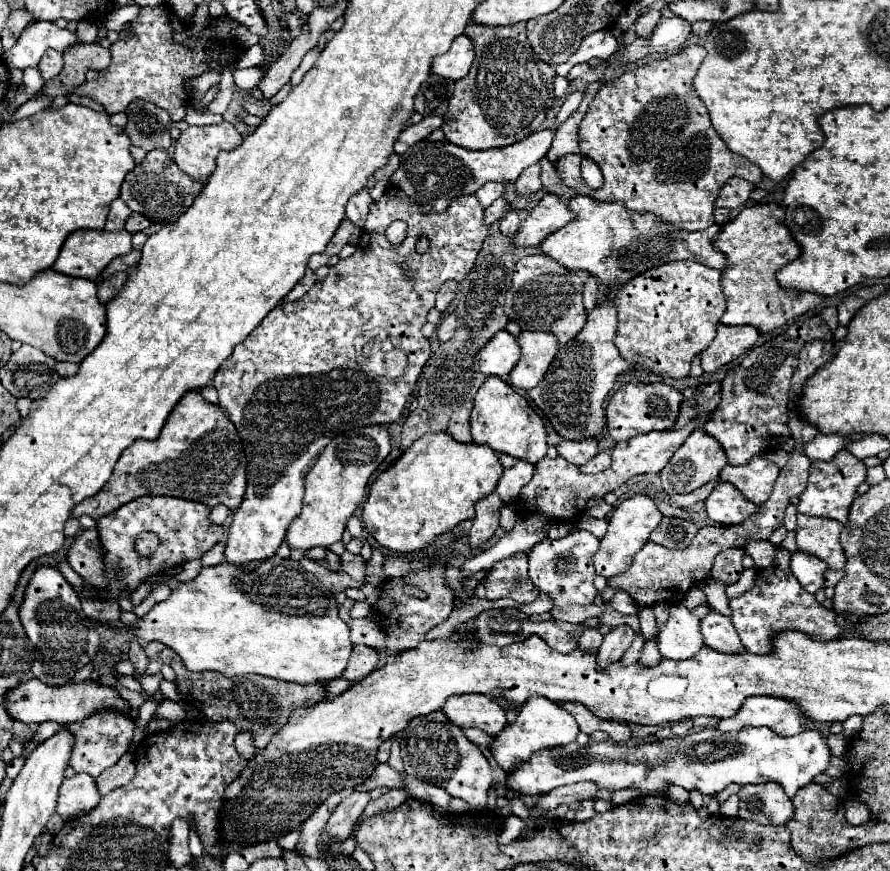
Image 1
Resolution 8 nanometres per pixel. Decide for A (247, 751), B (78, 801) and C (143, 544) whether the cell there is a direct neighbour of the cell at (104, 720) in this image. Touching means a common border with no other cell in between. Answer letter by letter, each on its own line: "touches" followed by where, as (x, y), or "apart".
A: apart
B: touches (86, 773)
C: apart

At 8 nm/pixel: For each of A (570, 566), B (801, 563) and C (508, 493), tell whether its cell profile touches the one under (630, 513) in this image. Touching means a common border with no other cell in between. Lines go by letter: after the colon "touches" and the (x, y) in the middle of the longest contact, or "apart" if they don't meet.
A: touches (593, 555)
B: apart
C: apart

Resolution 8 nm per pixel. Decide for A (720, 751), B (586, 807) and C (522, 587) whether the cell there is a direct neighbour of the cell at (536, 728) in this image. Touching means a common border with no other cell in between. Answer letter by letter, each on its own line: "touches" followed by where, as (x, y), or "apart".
A: touches (538, 750)
B: apart
C: apart

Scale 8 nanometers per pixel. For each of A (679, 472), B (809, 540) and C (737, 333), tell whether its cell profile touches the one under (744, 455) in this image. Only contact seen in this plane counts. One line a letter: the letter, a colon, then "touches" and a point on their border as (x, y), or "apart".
A: touches (718, 441)
B: apart
C: touches (748, 352)

